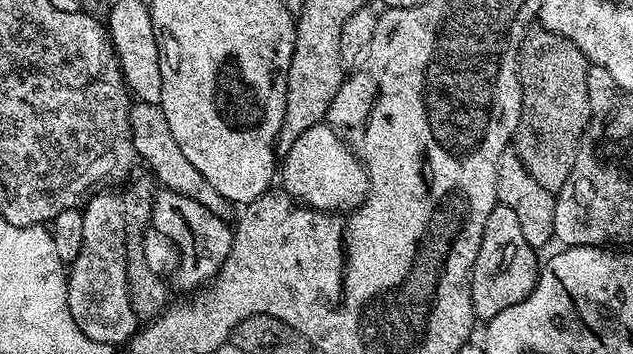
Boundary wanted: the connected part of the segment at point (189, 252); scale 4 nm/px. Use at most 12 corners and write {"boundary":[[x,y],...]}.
{"boundary":[[160,190],[154,226],[184,288],[211,281],[232,249],[223,216]]}

